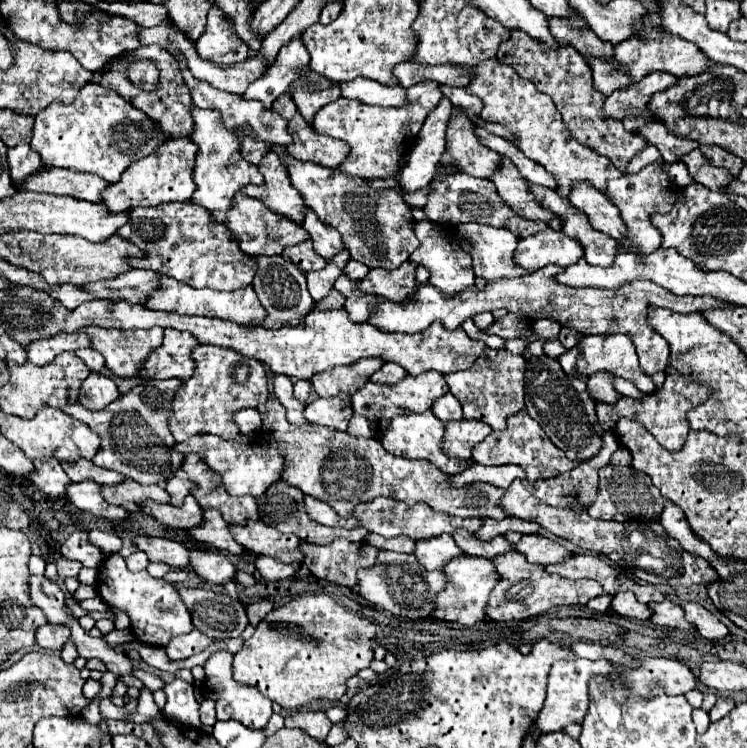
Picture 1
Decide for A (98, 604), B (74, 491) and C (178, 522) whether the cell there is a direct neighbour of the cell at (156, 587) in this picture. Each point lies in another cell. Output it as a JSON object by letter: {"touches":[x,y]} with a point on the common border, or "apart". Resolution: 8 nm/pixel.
{"A":{"touches":[103,600]},"B":"apart","C":"apart"}

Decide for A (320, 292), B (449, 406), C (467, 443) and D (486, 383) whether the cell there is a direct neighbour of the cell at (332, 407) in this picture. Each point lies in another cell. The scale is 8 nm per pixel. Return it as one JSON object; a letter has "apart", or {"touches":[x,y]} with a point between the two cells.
{"A":"apart","B":"apart","C":"apart","D":"apart"}

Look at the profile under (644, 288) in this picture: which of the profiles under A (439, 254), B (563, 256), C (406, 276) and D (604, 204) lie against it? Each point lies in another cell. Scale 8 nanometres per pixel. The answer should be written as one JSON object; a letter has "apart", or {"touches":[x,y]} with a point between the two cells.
{"A":{"touches":[446,296]},"B":{"touches":[547,265]},"C":{"touches":[398,303]},"D":"apart"}

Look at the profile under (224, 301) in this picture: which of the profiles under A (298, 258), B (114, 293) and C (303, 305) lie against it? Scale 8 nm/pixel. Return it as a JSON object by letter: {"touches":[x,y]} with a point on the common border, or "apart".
{"A":"apart","B":{"touches":[155,291]},"C":{"touches":[260,301]}}

